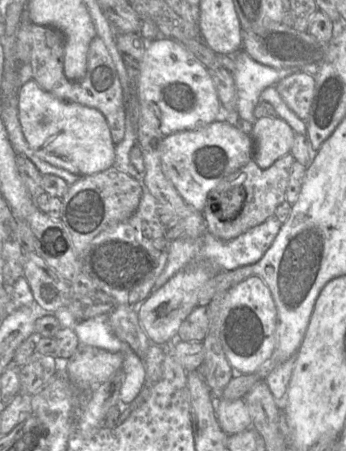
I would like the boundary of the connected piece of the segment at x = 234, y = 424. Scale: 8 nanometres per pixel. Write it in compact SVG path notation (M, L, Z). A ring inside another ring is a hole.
M219 395L215 402L215 412L221 428L227 435L241 433L253 427L244 398L226 400Z

